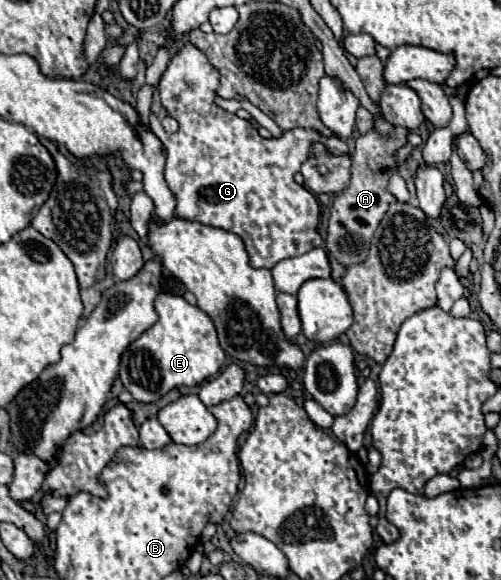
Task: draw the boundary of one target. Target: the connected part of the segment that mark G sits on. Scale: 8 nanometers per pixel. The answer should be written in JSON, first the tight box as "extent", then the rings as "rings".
{"extent":[158,41,348,269],"rings":[[[186,41],[184,47],[168,61],[166,71],[158,81],[160,101],[170,117],[174,117],[180,129],[172,135],[158,133],[158,139],[164,143],[168,151],[164,177],[168,187],[174,191],[178,199],[176,215],[192,221],[202,221],[206,225],[214,225],[226,231],[232,231],[242,237],[246,251],[250,255],[250,263],[254,267],[272,269],[282,257],[296,257],[314,247],[320,247],[322,239],[318,235],[320,223],[320,207],[317,197],[304,186],[294,181],[294,175],[300,171],[302,163],[310,155],[310,145],[314,141],[322,141],[332,153],[348,153],[348,145],[338,137],[322,137],[312,129],[292,129],[282,137],[264,139],[250,125],[250,121],[240,119],[234,113],[218,107],[216,89],[220,85],[218,69],[208,61],[202,49],[194,43]]]}

